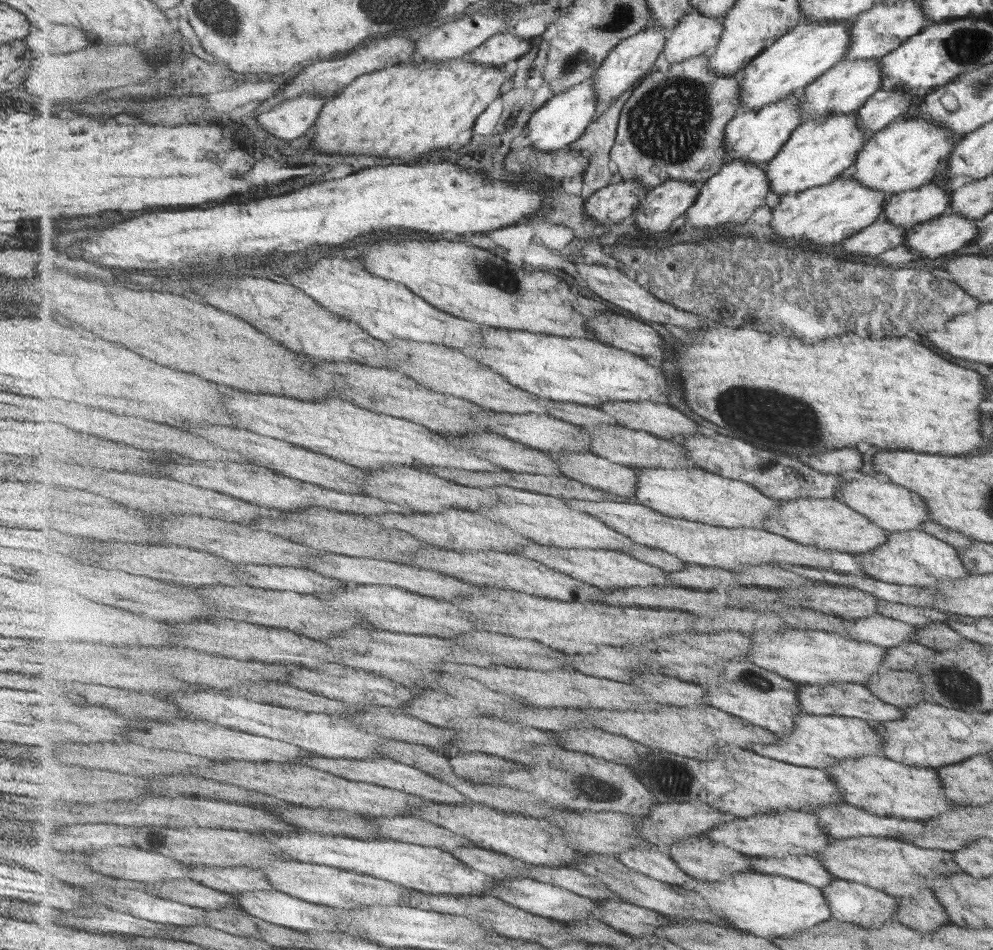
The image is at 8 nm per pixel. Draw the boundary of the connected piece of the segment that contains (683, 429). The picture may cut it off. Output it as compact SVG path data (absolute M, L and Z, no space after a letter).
M608 400L599 408L613 415L619 426L653 433L664 439L674 439L678 435L691 436L699 432L699 424L695 420L687 418L681 410L663 403Z

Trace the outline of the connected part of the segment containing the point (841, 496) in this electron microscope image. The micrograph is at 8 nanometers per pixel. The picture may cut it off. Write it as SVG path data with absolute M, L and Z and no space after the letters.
M867 475L860 480L845 482L837 491L835 499L848 504L855 512L867 516L873 524L881 526L887 532L918 530L919 525L928 520L926 502L923 499L882 477Z

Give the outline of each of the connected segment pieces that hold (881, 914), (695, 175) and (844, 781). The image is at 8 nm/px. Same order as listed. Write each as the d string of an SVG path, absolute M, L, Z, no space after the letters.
M837 878L822 890L832 916L839 921L857 922L880 929L880 926L895 920L898 900L885 894L885 891Z
M708 54L671 63L666 71L653 70L633 90L621 113L616 143L610 156L614 169L619 171L623 180L640 178L646 182L648 189L669 180L685 180L695 184L708 181L727 162L729 152L724 134L728 124L742 111L740 88L741 81L737 75L721 78L710 70Z
M881 754L845 758L837 766L828 766L826 770L840 788L844 802L883 817L921 821L948 812L957 805L944 795L935 769L909 766Z

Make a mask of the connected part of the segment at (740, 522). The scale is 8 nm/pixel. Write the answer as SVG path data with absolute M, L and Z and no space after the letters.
M699 467L689 469L635 468L639 487L635 498L652 510L672 518L691 519L724 528L763 529L771 515L781 511L782 501L769 498L755 486L713 474Z

